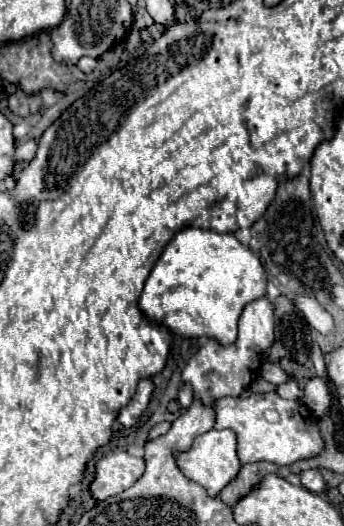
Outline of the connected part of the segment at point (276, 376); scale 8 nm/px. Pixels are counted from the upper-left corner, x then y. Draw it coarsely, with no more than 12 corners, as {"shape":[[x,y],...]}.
{"shape":[[263,362],[259,374],[279,386],[295,380],[277,362]]}

